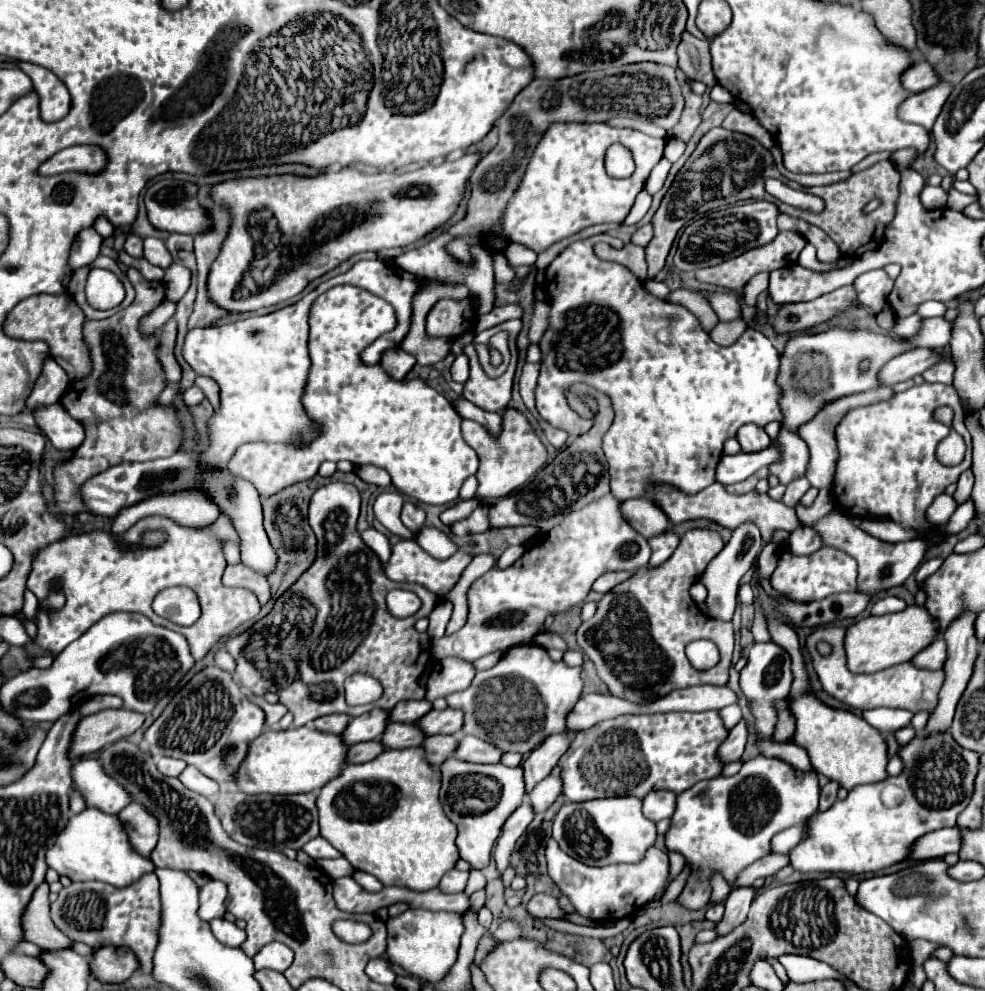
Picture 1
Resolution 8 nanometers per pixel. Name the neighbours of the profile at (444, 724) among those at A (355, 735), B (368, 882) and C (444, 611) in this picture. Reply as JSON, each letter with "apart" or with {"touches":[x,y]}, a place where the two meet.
{"A":"apart","B":"apart","C":"apart"}

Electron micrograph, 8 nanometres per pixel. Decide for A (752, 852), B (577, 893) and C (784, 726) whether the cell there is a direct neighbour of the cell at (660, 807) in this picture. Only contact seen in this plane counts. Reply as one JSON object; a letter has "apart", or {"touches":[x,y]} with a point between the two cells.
{"A":{"touches":[675,805]},"B":"apart","C":"apart"}

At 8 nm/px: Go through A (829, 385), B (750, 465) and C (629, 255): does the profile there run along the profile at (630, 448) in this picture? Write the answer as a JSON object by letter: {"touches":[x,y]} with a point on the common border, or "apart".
{"A":{"touches":[778,388]},"B":{"touches":[716,467]},"C":{"touches":[622,264]}}

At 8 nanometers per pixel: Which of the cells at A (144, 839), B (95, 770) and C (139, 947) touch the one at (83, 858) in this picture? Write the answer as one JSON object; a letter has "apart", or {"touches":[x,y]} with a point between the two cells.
{"A":{"touches":[128,840]},"B":{"touches":[101,810]},"C":{"touches":[111,884]}}

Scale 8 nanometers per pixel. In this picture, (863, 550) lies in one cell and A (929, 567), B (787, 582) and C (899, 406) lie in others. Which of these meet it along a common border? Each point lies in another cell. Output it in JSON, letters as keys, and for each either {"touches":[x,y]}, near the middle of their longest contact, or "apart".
{"A":{"touches":[918,566]},"B":{"touches":[850,556]},"C":{"touches":[842,513]}}

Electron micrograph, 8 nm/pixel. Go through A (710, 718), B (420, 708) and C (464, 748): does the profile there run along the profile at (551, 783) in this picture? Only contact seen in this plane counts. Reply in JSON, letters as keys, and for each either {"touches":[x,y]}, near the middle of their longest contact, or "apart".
{"A":{"touches":[562,784]},"B":"apart","C":"apart"}

